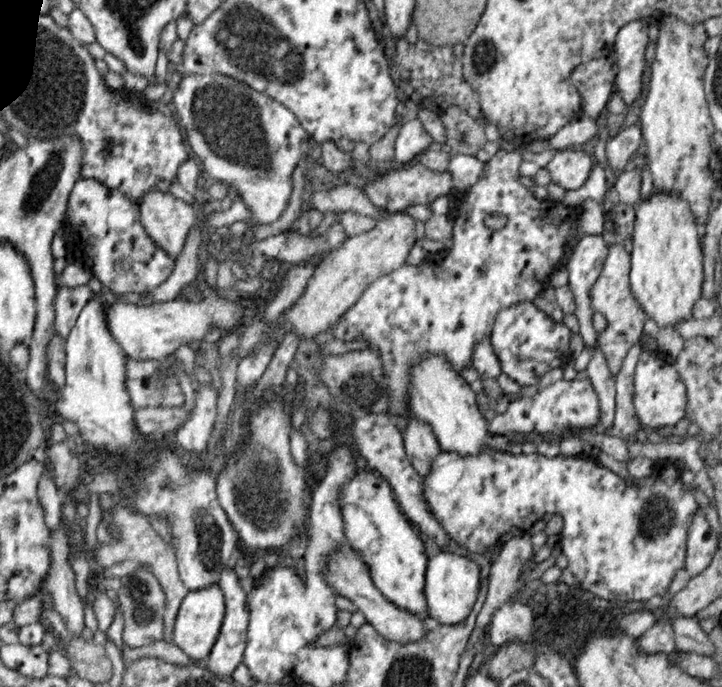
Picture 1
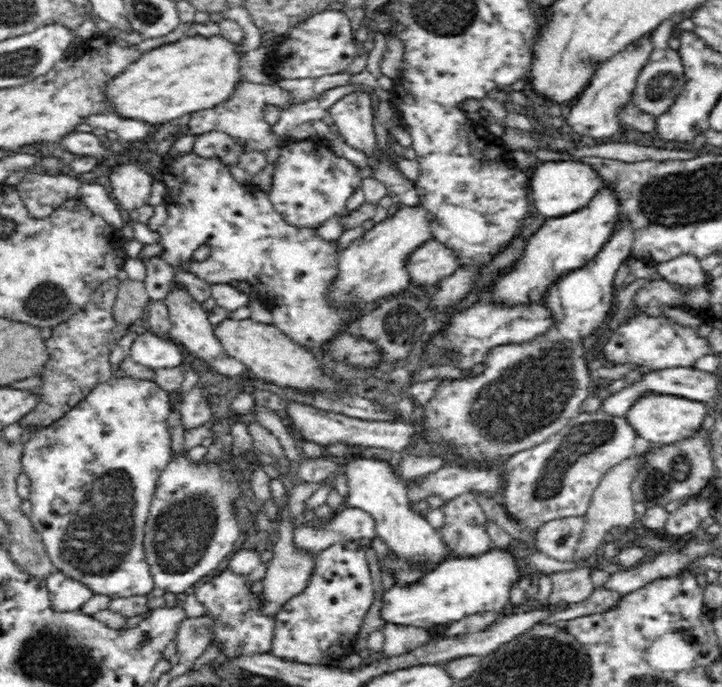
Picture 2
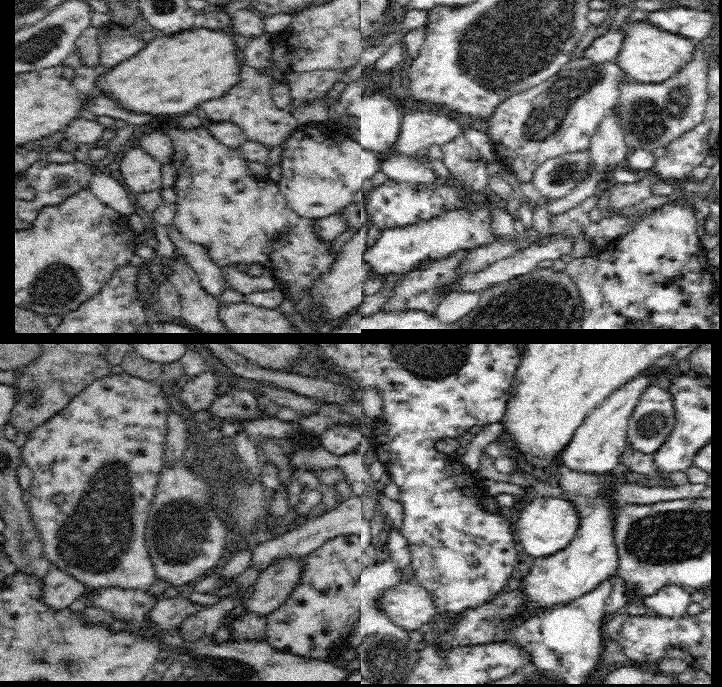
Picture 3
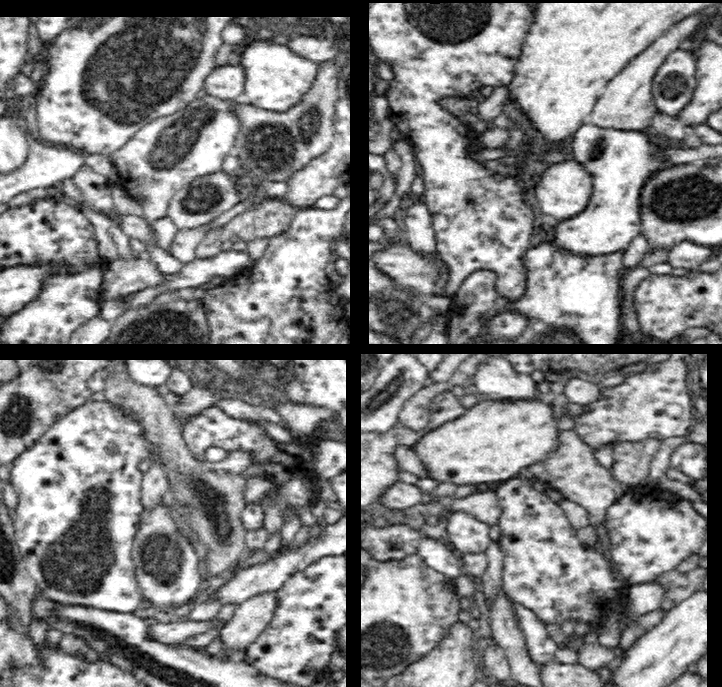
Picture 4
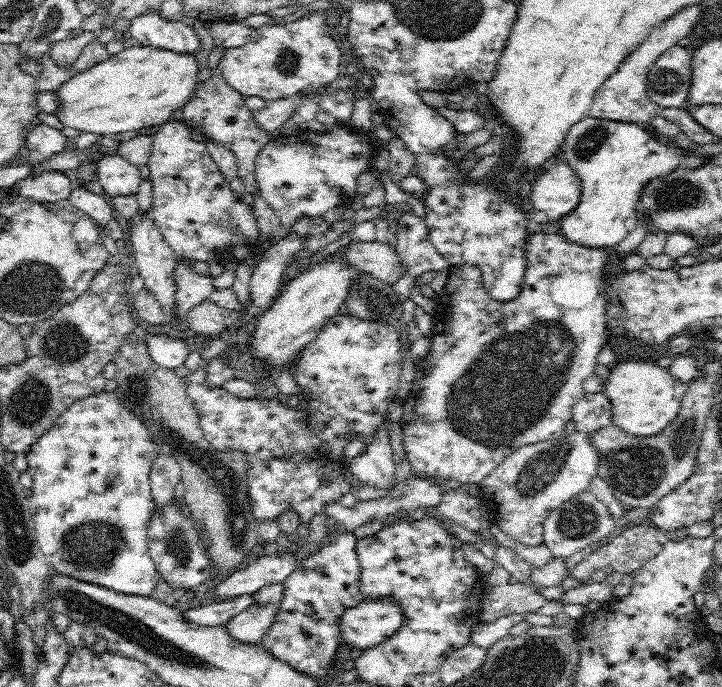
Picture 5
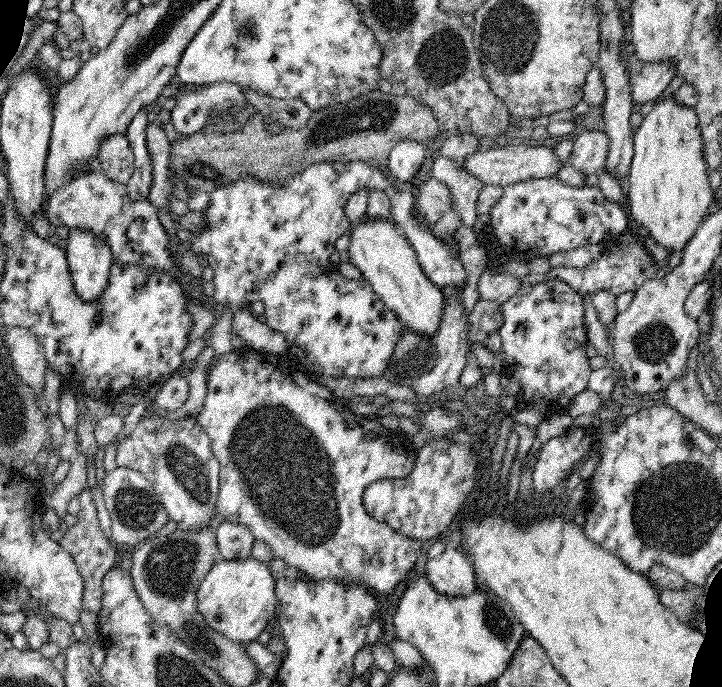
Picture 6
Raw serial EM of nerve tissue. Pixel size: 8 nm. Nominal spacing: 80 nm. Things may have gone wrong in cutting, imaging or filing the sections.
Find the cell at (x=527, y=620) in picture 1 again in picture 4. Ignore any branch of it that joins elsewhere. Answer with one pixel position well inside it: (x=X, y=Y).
(x=627, y=106)

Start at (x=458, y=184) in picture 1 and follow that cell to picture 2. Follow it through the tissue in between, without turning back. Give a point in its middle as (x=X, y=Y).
(x=160, y=280)

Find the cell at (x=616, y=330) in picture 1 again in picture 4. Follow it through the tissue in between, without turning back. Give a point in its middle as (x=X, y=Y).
(x=574, y=469)

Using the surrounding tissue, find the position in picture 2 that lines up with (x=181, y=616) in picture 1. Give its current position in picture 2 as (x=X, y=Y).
(x=673, y=440)

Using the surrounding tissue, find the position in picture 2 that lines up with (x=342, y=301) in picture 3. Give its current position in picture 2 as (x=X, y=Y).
(x=328, y=312)

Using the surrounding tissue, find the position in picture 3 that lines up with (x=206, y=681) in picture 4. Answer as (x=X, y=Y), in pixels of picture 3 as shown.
(x=221, y=658)

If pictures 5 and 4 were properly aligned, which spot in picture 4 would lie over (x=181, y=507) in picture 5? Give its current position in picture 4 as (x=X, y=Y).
(x=166, y=523)

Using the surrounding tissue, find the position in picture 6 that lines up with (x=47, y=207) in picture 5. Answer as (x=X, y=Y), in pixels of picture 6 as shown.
(x=577, y=78)

